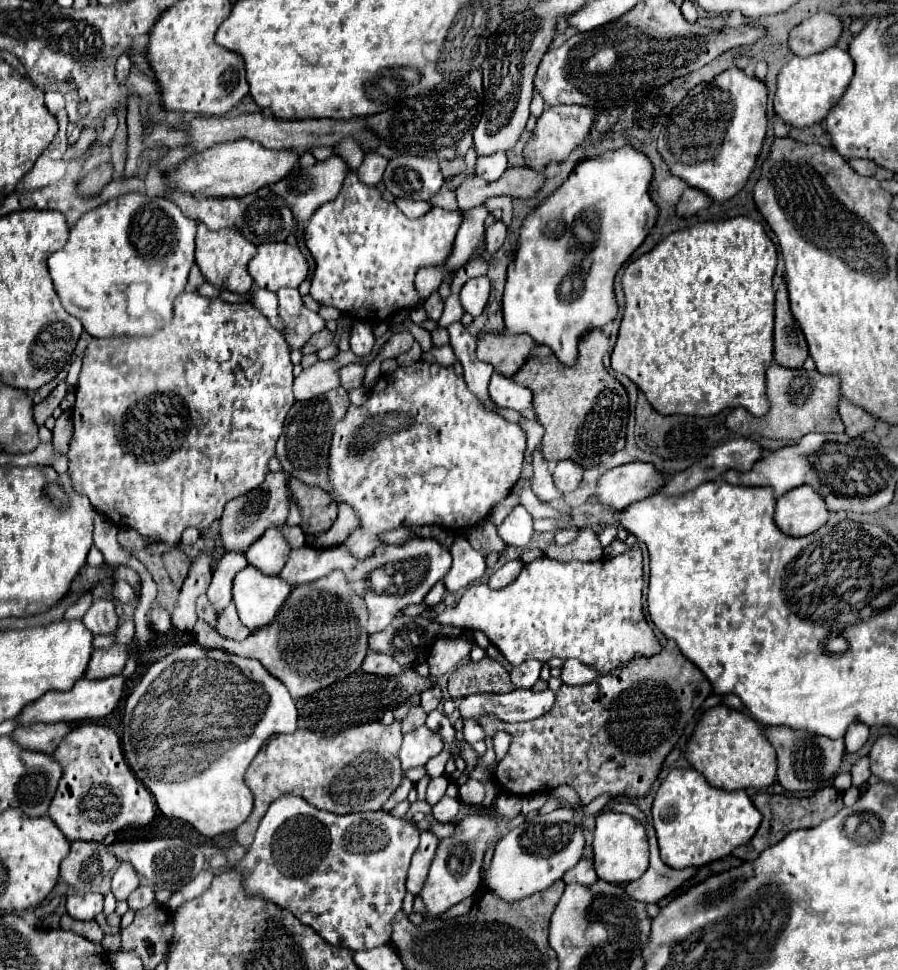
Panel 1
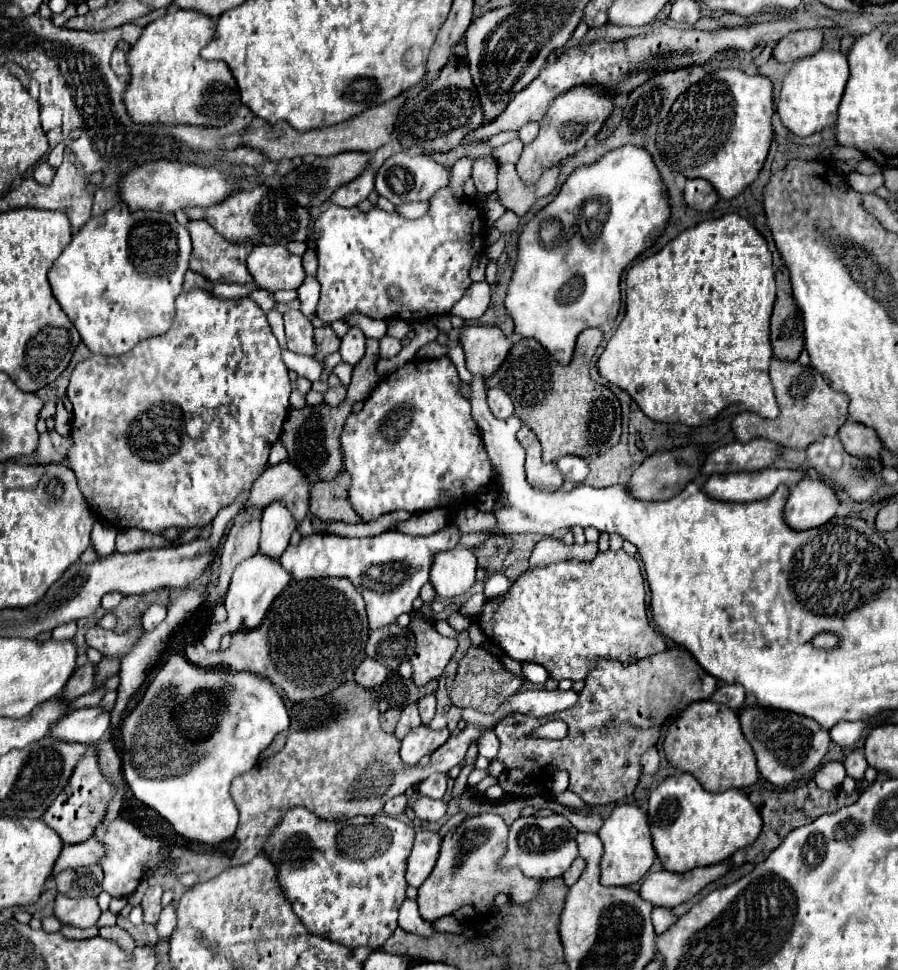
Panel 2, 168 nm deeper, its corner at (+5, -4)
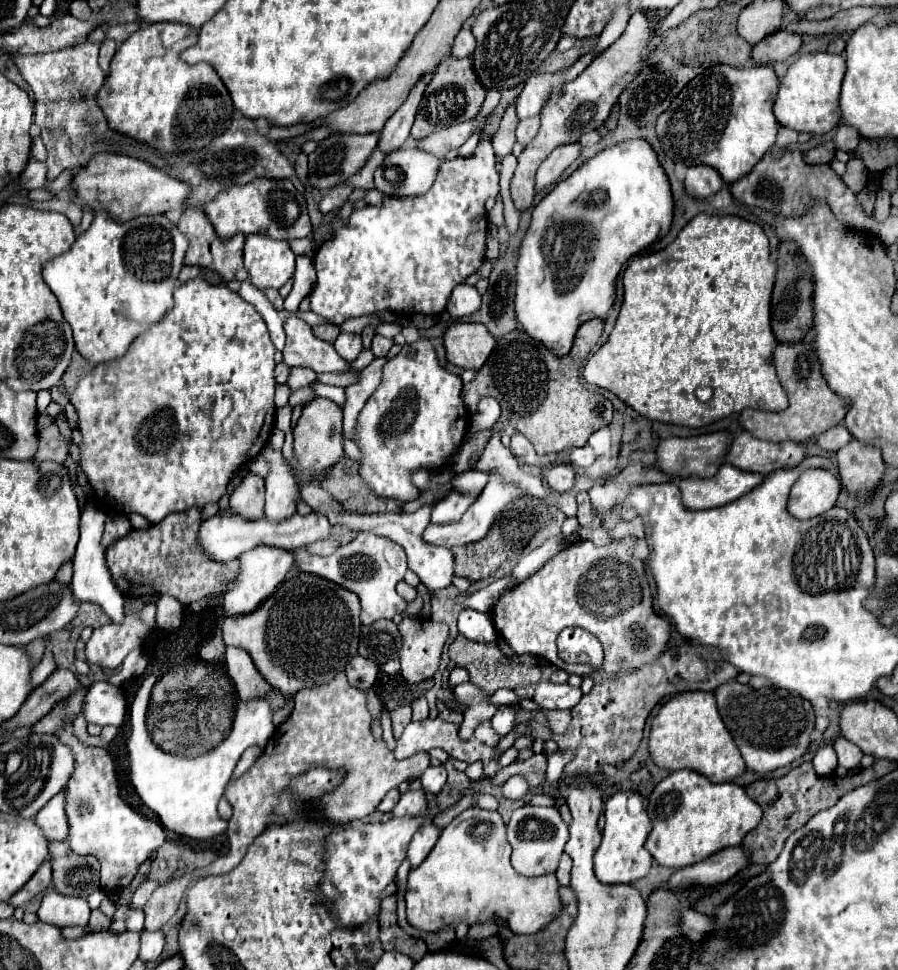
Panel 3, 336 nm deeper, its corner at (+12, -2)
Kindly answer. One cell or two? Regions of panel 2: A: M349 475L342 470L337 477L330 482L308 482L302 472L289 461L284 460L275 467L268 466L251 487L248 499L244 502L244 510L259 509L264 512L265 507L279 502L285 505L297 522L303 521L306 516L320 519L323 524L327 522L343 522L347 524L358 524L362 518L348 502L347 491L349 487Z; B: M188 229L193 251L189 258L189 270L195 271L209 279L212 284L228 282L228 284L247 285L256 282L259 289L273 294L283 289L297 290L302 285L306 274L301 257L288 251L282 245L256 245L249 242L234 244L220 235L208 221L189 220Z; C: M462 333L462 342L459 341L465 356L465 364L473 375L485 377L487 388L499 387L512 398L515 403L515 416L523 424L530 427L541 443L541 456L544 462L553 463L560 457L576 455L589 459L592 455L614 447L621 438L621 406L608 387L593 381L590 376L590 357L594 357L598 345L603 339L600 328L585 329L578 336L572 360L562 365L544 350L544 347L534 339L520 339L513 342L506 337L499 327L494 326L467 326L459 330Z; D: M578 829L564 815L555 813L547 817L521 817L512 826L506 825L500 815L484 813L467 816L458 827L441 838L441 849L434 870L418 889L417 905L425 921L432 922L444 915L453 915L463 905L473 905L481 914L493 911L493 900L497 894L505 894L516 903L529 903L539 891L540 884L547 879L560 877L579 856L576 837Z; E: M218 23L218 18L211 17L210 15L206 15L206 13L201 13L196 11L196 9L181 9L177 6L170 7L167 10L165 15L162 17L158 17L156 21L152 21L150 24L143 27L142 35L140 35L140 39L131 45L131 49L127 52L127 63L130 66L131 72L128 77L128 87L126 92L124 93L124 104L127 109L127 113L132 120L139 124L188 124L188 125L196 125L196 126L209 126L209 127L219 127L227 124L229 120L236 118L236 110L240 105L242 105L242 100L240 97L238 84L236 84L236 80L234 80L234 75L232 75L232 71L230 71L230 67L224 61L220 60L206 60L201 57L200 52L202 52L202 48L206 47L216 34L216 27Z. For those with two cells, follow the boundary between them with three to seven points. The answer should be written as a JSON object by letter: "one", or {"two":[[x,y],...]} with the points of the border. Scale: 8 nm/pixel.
{"A":{"two":[[311,483],[308,492],[307,515]]},"B":{"two":[[253,246],[246,257],[246,268],[253,281]]},"C":{"two":[[513,342],[500,366],[485,378]]},"D":{"two":[[509,826],[505,850],[497,865],[502,869],[515,867],[526,876],[541,881]]},"E":"one"}

